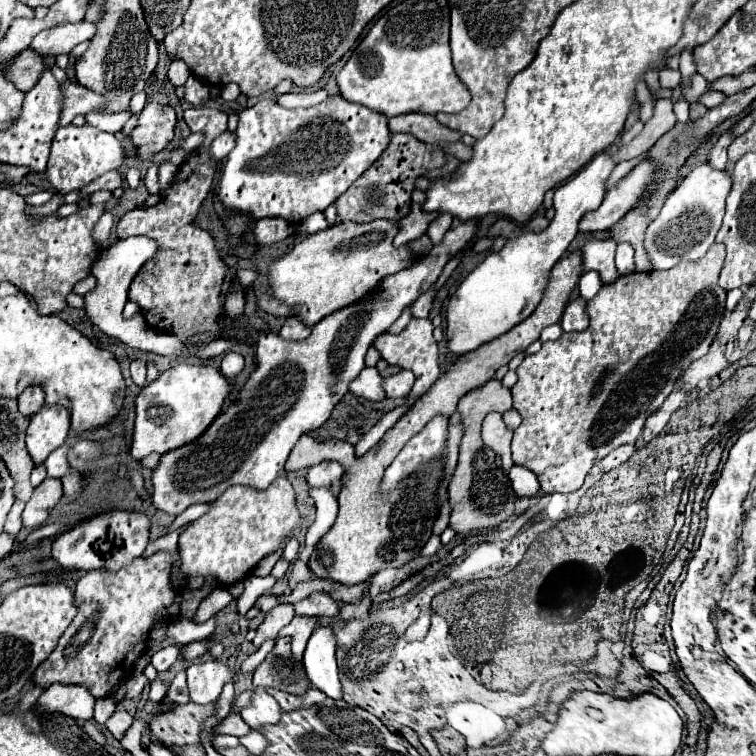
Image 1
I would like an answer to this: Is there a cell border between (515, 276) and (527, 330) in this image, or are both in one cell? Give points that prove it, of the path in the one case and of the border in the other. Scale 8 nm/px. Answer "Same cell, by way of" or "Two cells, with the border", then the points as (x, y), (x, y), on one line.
Two cells, with the border (458, 356), (479, 349), (482, 345), (498, 339), (504, 333), (508, 333), (510, 329), (525, 321), (543, 301), (551, 279), (552, 269), (563, 258)

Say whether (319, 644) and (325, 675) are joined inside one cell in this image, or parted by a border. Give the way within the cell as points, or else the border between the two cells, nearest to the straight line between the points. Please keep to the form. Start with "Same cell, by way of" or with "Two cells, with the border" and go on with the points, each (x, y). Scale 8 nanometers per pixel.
Same cell, by way of (316, 660)

